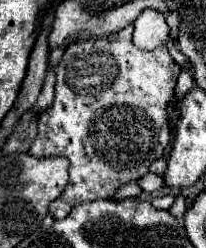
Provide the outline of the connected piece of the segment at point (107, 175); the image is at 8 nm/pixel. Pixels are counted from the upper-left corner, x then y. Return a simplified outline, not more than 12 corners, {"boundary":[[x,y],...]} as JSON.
{"boundary":[[133,25],[55,67],[35,157],[71,161],[65,219],[147,175],[181,67]]}

